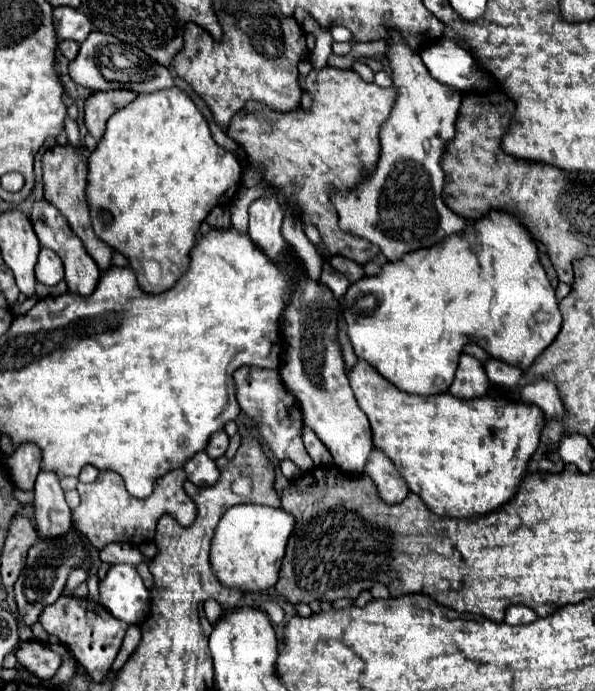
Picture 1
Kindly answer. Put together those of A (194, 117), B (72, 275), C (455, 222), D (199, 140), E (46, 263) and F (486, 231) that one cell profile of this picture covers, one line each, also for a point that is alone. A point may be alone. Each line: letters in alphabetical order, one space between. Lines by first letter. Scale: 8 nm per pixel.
A D
B
C
E
F

